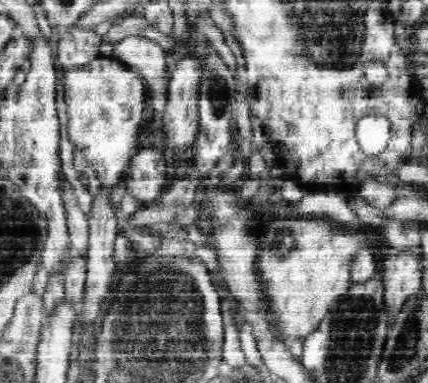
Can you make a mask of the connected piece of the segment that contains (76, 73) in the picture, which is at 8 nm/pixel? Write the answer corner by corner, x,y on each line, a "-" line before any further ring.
99,56
83,66
65,70
63,80
65,82
69,140
75,145
76,152
86,158
102,184
108,188
112,187
122,179
131,157
138,151
141,144
138,132
145,127
142,120
142,109
147,94
144,77
138,69
120,60

